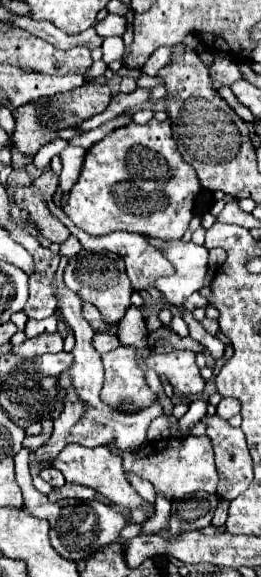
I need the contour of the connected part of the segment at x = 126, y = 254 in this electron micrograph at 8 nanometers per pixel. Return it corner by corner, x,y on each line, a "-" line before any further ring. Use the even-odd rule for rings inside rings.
49,200
48,206
51,213
71,230
71,234
73,234
75,238
79,238
79,242
83,244
85,250
95,250
95,252
99,252
101,248
107,248
107,250
115,252
117,256
121,256
123,262
125,262
125,266
127,266
127,276
129,276
129,280
131,280
131,284
133,284
135,290
145,290
147,286
153,286
153,278
159,278
161,274
173,274
173,266
169,266
169,260
163,258
161,252
159,252
155,246
151,246
145,236
141,236
141,234
131,234
131,232
113,232
113,234
109,234
109,236
89,236
89,234
85,234
83,230
79,230
63,212
62,208
57,208
53,200

